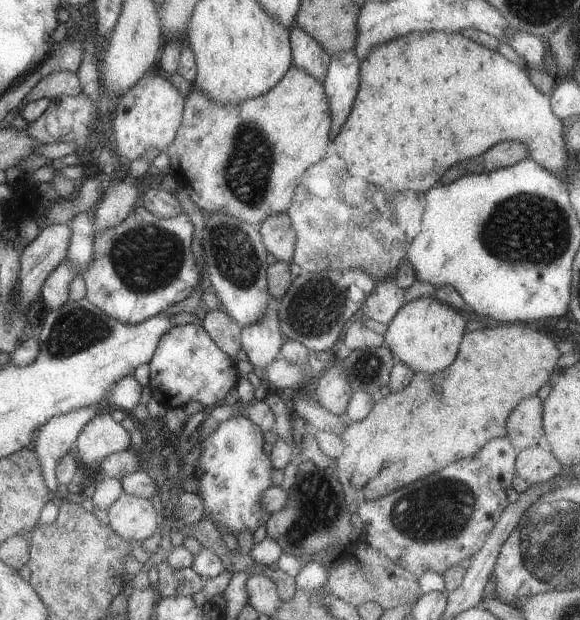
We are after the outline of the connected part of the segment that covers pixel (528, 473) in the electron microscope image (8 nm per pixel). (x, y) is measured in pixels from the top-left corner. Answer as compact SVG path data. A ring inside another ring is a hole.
M544 444L517 452L515 475L528 485L543 484L554 478L563 467Z

